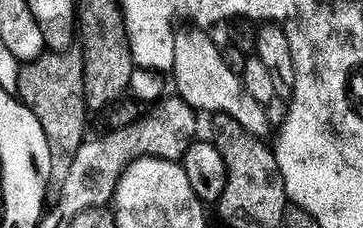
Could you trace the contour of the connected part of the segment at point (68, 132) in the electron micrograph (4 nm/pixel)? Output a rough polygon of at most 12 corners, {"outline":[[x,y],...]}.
{"outline":[[21,69],[18,97],[50,144],[63,182],[86,141],[84,75]]}

